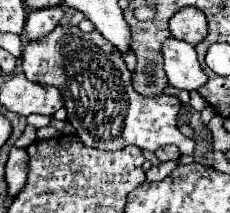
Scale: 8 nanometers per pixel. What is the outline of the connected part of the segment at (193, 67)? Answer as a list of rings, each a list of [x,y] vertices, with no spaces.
[[[169,38],[163,42],[163,56],[165,72],[173,88],[193,92],[207,84],[207,74],[203,72],[193,46]]]

